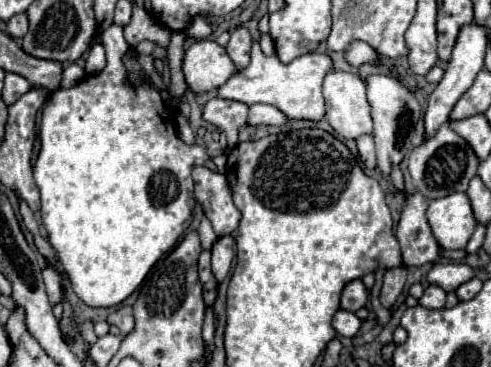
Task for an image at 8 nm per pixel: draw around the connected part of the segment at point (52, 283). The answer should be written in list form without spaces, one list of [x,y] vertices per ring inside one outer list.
[[[46,266],[46,268],[44,268],[42,276],[44,276],[44,284],[46,284],[46,294],[48,294],[48,300],[50,300],[50,304],[52,304],[52,306],[56,306],[56,304],[62,300],[60,280],[58,280],[56,272],[54,272],[50,266]]]

